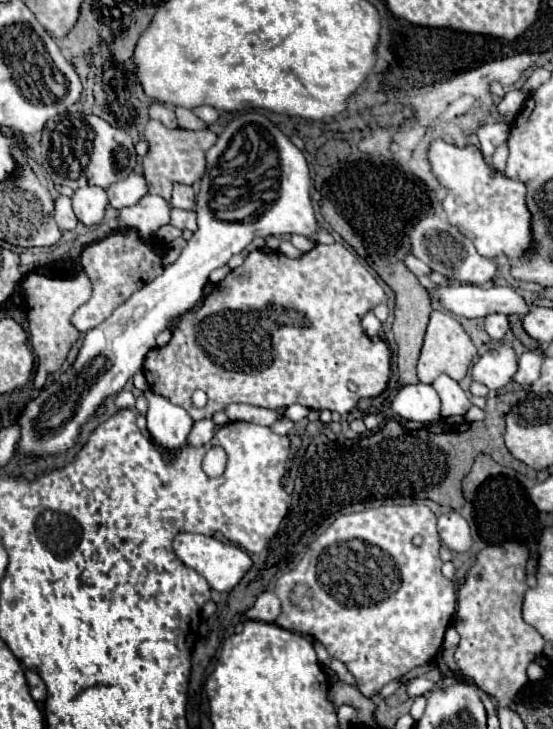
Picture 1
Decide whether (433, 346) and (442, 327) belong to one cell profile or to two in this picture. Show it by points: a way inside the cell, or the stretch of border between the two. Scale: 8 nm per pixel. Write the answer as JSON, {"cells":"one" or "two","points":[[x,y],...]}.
{"cells":"one","points":[[441,338]]}

